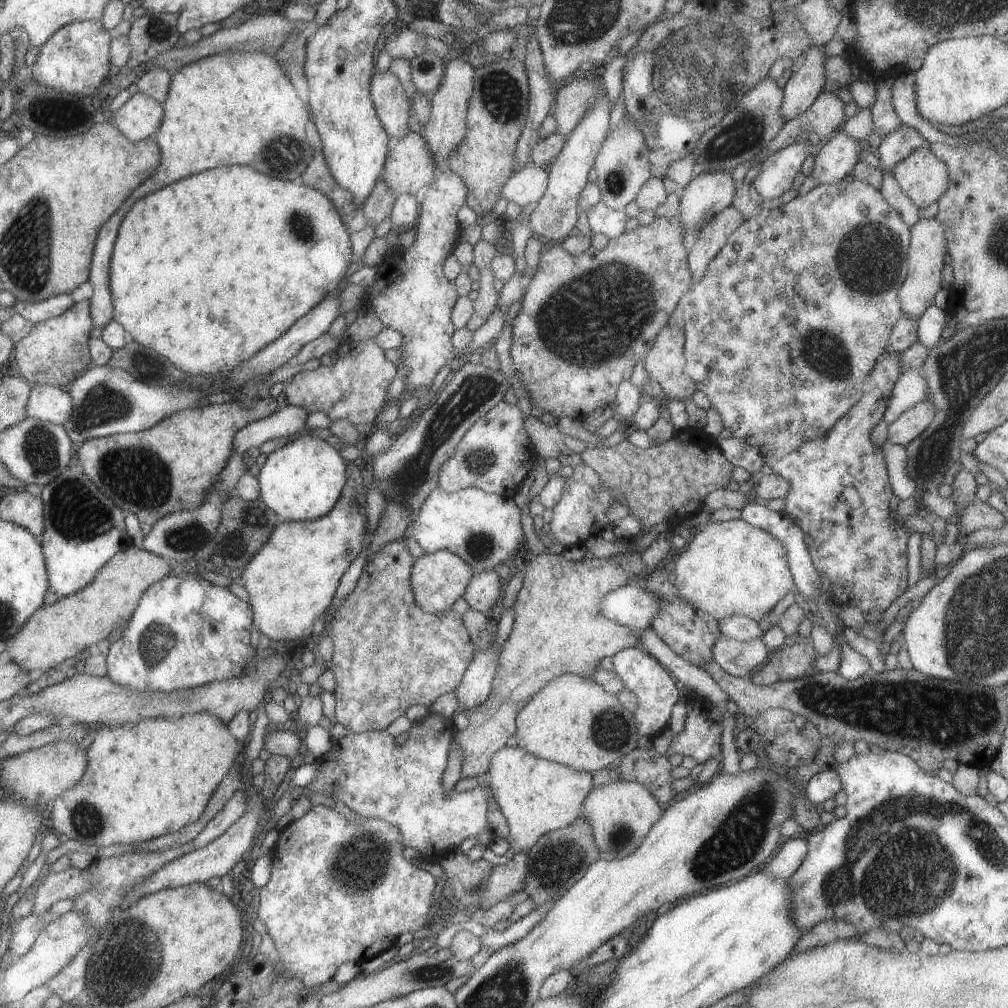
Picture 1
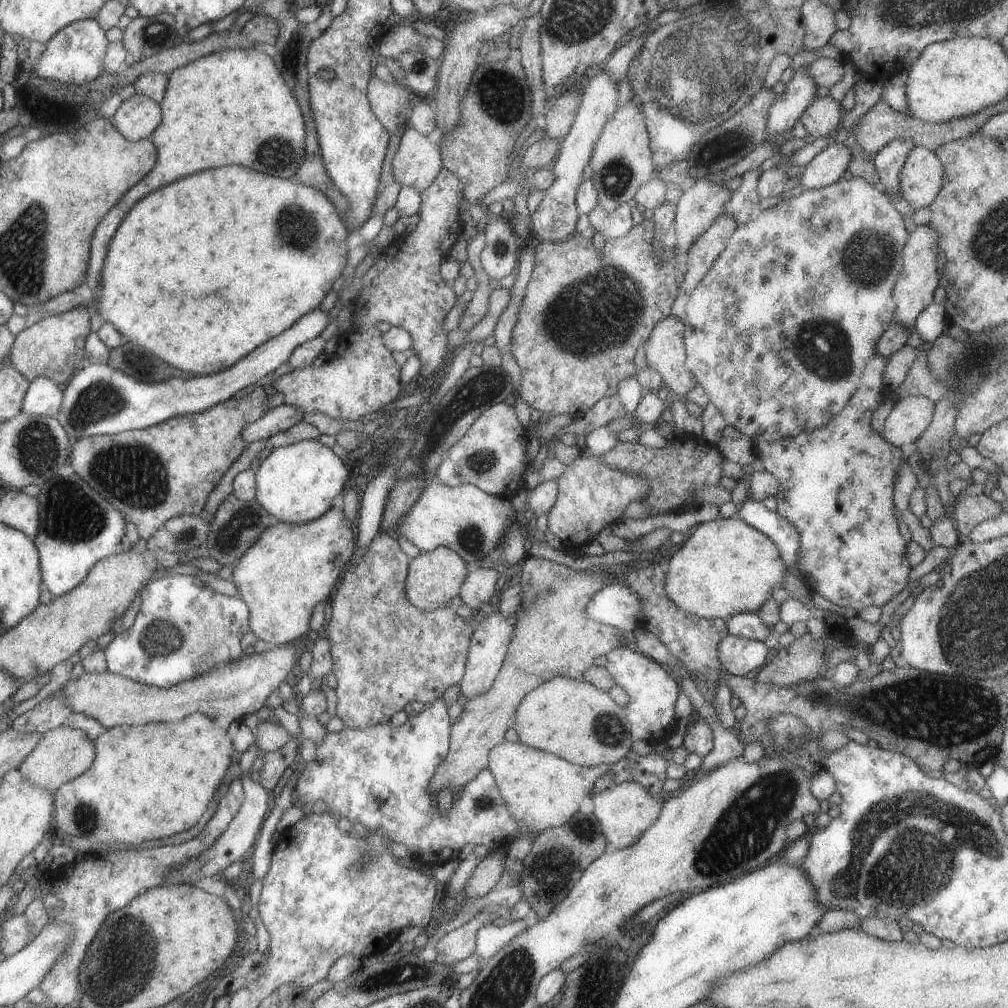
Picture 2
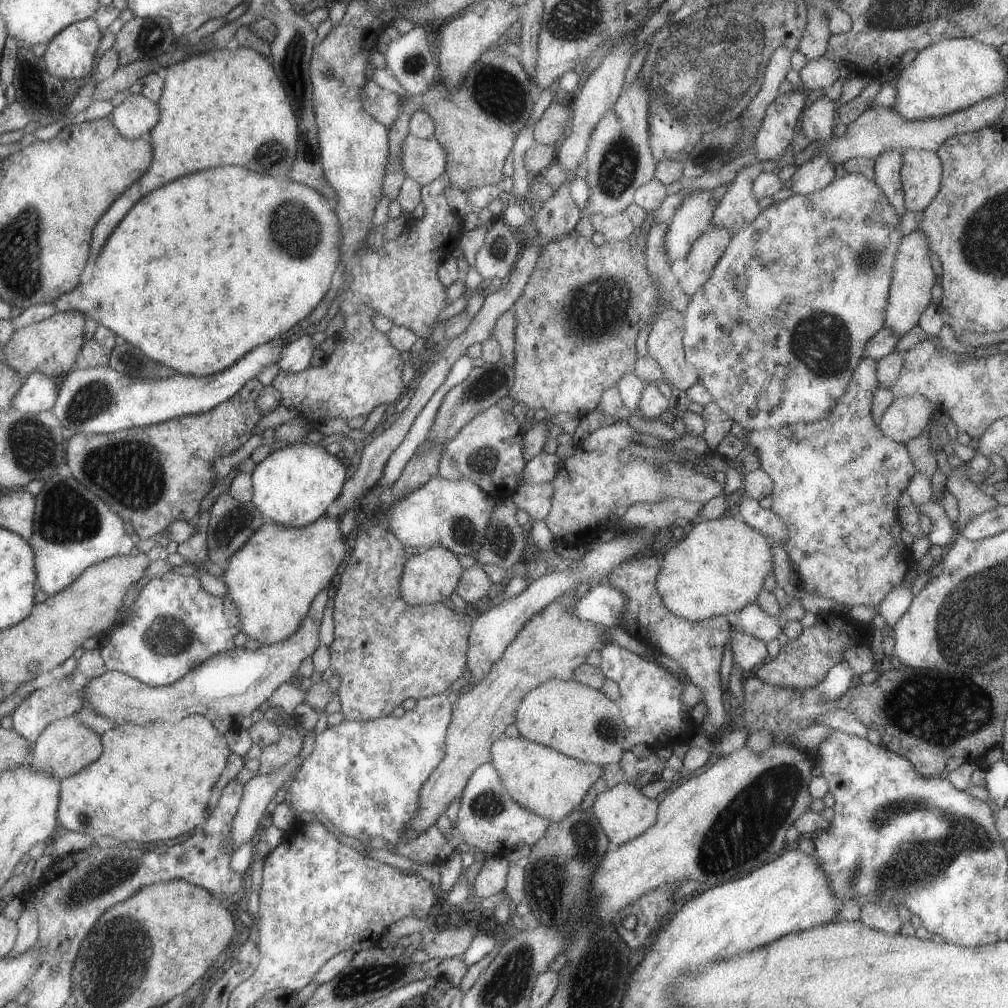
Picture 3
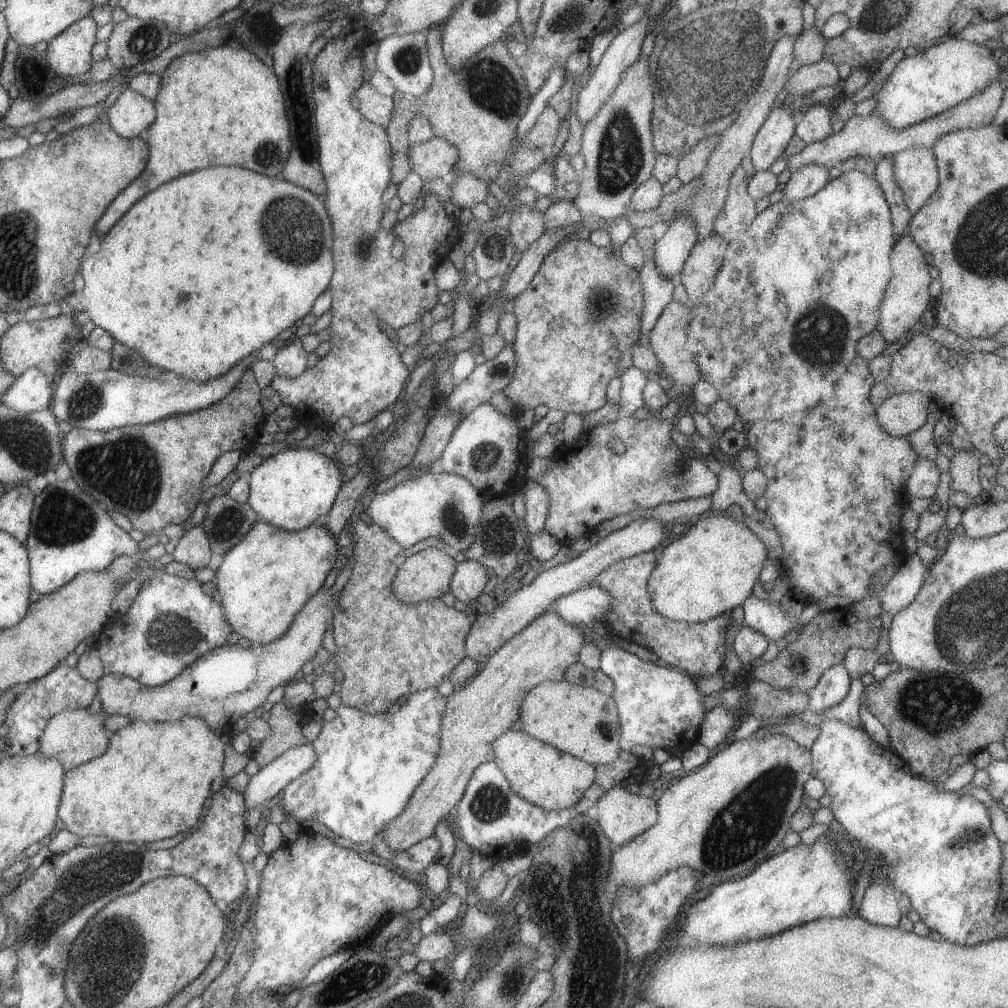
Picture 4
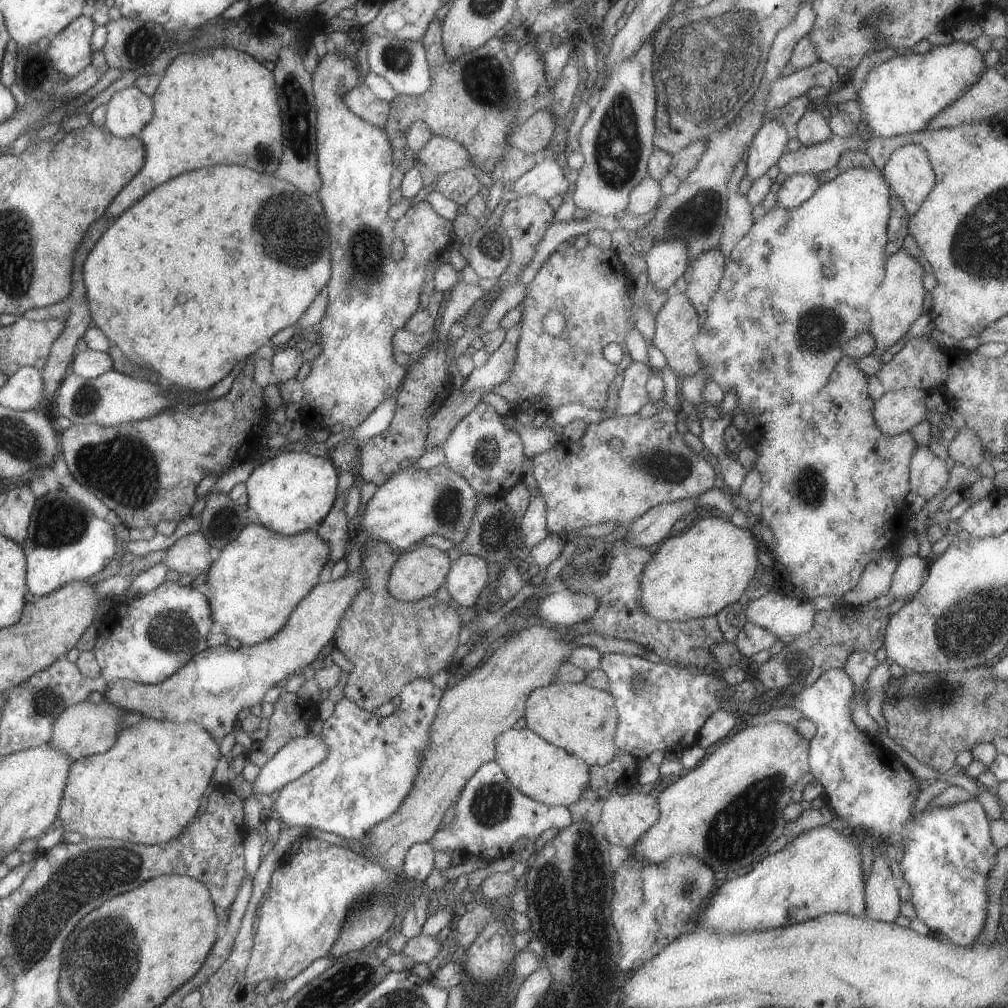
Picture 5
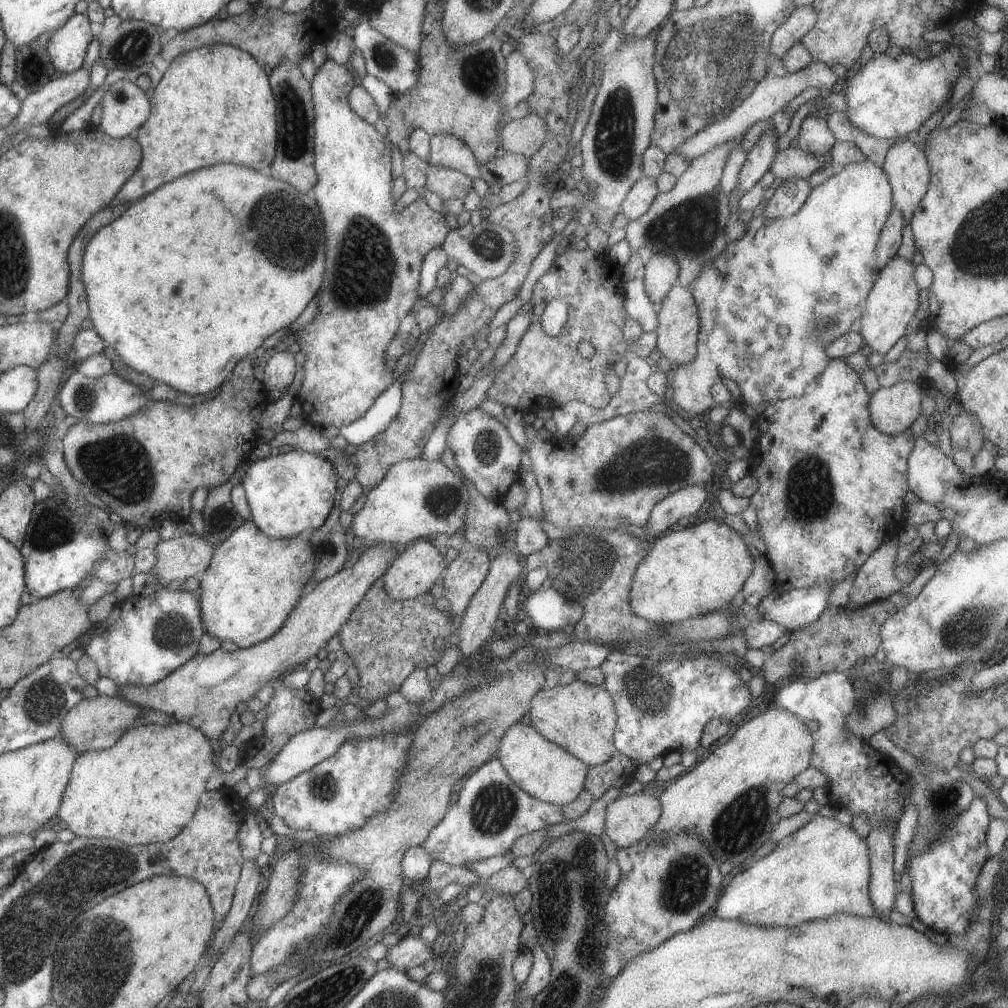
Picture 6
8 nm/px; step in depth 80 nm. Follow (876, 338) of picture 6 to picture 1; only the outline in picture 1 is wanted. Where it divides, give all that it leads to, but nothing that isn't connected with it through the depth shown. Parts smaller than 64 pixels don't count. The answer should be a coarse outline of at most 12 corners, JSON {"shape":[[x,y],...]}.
{"shape":[[935,217],[910,226],[900,309],[917,318],[941,289],[944,228]]}

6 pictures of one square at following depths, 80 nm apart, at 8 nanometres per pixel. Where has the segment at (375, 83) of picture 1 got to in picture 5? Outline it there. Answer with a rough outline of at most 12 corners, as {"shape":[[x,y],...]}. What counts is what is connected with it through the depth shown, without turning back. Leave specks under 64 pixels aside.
{"shape":[[362,82],[348,90],[345,106],[378,127],[387,122],[389,102]]}

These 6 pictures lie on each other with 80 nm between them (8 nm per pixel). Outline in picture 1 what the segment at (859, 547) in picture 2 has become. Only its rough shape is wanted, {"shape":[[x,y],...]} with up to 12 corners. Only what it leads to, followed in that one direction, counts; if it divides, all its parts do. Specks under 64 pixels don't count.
{"shape":[[883,351],[847,416],[794,451],[788,480],[834,606],[883,613],[911,530],[870,439],[903,372]]}

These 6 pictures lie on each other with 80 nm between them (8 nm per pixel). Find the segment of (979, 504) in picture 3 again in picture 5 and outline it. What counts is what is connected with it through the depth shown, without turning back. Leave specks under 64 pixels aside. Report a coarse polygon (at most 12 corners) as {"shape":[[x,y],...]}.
{"shape":[[966,426],[947,444],[954,463],[978,472],[985,460],[979,439]]}

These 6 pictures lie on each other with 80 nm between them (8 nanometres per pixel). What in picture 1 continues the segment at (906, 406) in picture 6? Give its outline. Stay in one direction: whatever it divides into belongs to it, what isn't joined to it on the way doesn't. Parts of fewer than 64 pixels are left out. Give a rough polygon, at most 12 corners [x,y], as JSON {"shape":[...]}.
{"shape":[[930,400],[904,410],[887,427],[888,441],[905,447],[929,426]]}

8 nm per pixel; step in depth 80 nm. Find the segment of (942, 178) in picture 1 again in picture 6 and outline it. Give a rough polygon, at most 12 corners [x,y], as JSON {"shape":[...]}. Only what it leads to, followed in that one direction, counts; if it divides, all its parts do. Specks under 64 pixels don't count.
{"shape":[[916,141],[892,144],[881,167],[908,224],[930,181]]}

